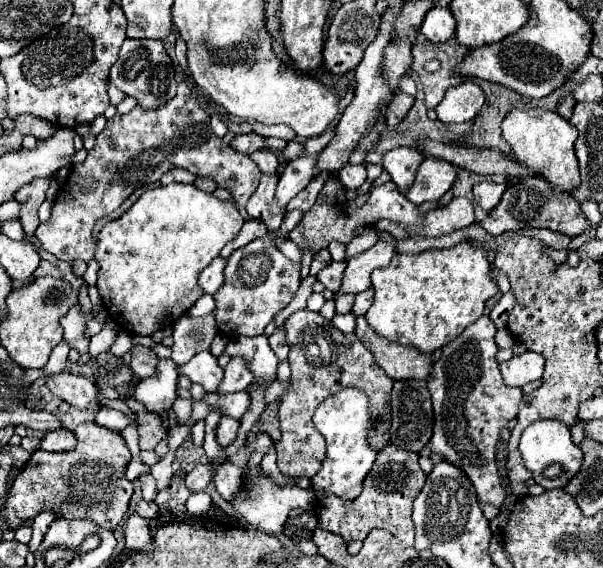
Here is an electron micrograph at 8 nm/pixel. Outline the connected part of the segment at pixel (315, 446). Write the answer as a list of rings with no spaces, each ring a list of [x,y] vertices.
[[[299,310],[291,314],[285,322],[287,328],[287,346],[289,346],[289,364],[291,364],[291,388],[289,396],[279,406],[279,428],[281,440],[275,444],[277,448],[277,464],[285,476],[307,476],[313,478],[321,470],[321,462],[327,454],[325,438],[313,426],[313,412],[333,392],[341,392],[343,388],[355,386],[361,388],[369,398],[371,412],[371,430],[369,430],[369,446],[373,450],[383,450],[389,444],[387,424],[383,422],[383,414],[389,406],[393,380],[379,368],[373,360],[373,354],[367,352],[365,344],[355,334],[343,334],[337,328],[331,328],[331,322],[325,320],[319,312]]]

